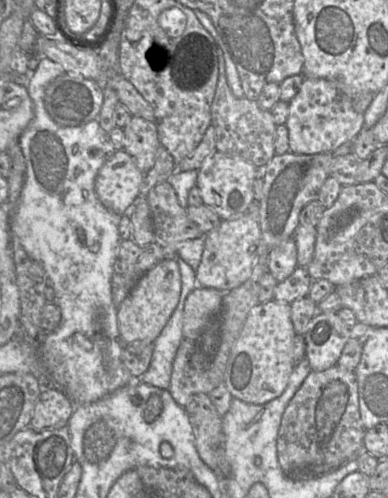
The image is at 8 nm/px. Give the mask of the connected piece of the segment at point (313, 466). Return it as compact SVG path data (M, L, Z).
M334 365L331 368L324 371L312 370L305 378L305 380L303 381L302 385L297 390L295 395L292 397L283 413L277 437L278 462L284 474L292 480L308 480L316 478L340 468L341 466L343 466L345 463L349 462L352 459L356 459L357 454L362 450L364 450L363 448L364 436L365 436L365 428L362 424L360 416L358 383L354 371L346 370L338 365Z

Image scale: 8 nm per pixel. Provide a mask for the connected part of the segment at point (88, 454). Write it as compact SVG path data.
M99 420L85 431L84 455L89 462L98 463L108 458L115 443L116 435L112 428L104 420Z

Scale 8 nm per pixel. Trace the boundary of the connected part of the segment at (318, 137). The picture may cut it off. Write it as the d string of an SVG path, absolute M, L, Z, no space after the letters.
M305 77L297 94L288 103L285 126L289 151L292 153L329 153L353 141L364 128L364 116L353 109L351 99L335 83L323 78Z

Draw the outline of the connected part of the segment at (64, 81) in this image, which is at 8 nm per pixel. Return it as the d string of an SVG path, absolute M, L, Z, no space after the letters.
M63 73L46 88L44 104L61 126L79 126L97 119L104 101L102 86L75 73Z

